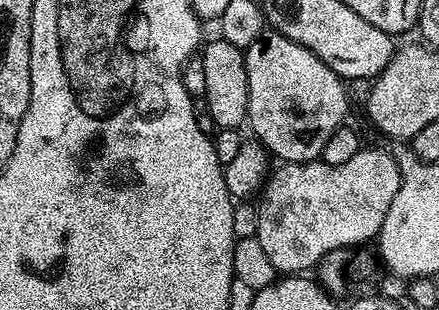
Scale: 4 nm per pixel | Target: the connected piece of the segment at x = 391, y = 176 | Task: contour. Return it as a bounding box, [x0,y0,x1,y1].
[257,148,401,276]

